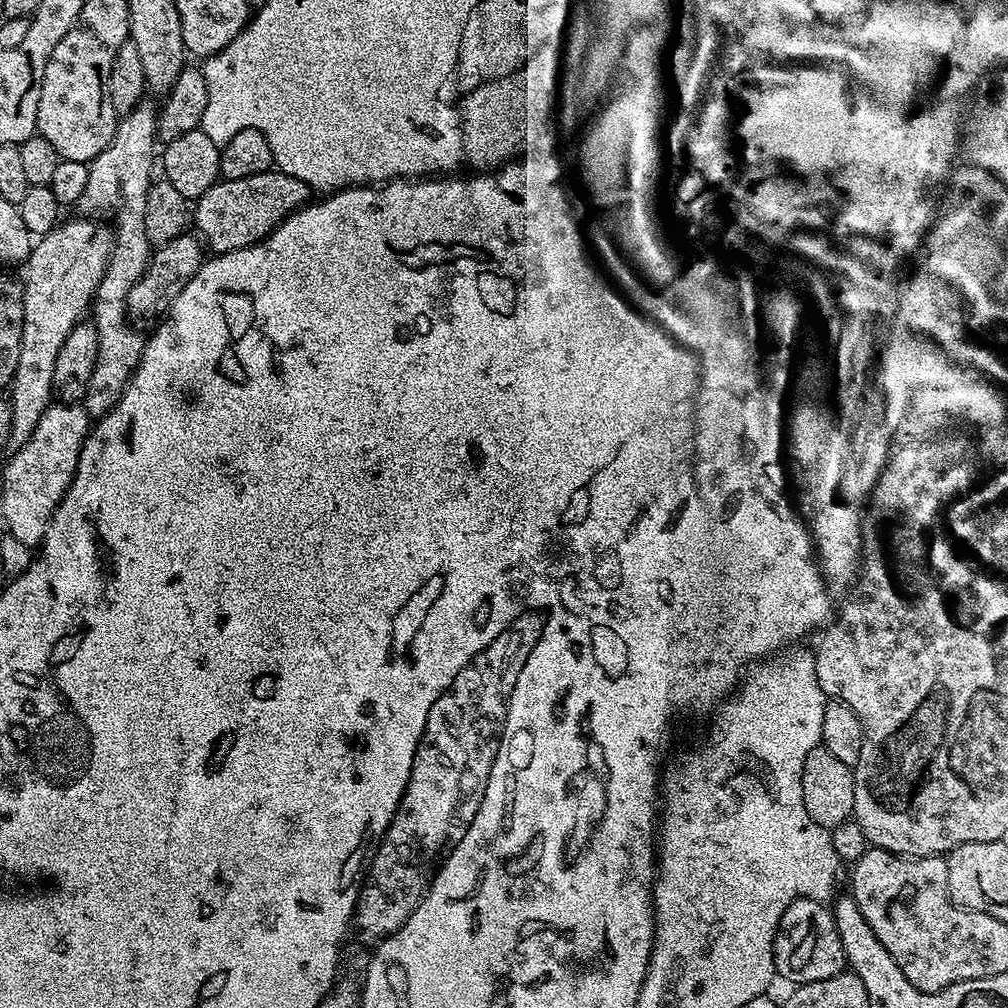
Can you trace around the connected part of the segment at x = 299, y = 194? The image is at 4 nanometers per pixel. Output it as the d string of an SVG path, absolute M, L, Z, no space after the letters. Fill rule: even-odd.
M279 170L250 174L250 178L234 178L233 180L221 178L210 186L210 190L206 190L206 194L202 194L194 202L194 224L196 220L197 228L195 231L199 239L213 253L233 252L236 248L245 248L264 240L291 212L297 212L299 208L309 203L310 196L308 195L310 195L310 189L306 182L298 178L290 178L290 174Z

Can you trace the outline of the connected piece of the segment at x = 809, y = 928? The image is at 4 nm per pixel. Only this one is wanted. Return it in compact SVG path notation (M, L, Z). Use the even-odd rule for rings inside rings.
M792 900L790 906L783 911L772 953L777 975L794 986L822 982L822 978L834 978L846 968L842 938L838 938L836 920L819 900Z

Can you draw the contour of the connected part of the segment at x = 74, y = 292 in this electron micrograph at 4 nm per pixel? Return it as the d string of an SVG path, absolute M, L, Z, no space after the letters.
M79 218L80 220L68 220L51 228L44 236L39 237L31 245L31 252L26 261L28 273L22 279L24 289L24 317L22 318L22 338L18 350L18 366L12 376L10 385L10 403L12 405L12 417L10 418L10 440L13 445L25 444L34 434L34 426L38 426L38 418L53 403L54 393L54 361L62 350L62 342L66 342L70 330L74 330L76 324L85 319L86 313L91 309L92 301L96 298L96 291L106 274L106 266L112 257L112 245L114 232L108 228L103 219Z

